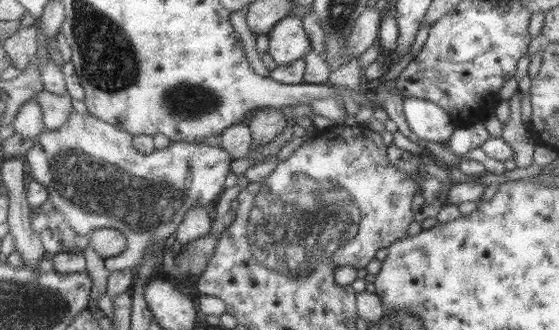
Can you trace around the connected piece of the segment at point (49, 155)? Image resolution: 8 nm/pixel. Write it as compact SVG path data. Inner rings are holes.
M87 110L86 114L73 111L69 123L60 127L60 129L52 131L51 129L44 128L44 131L38 136L38 144L25 156L33 172L33 177L50 190L50 201L54 204L54 207L60 210L60 213L62 213L64 217L68 218L68 223L72 225L72 229L82 233L88 233L101 228L110 228L126 235L126 239L128 239L126 252L122 253L122 256L106 259L106 268L111 273L126 269L140 269L142 263L144 263L144 257L148 255L148 247L156 245L156 241L166 241L167 237L176 236L190 208L210 205L210 201L214 201L218 195L221 195L225 189L224 183L226 183L226 177L228 177L228 173L230 173L230 165L232 165L232 160L234 159L221 145L214 146L188 142L174 143L166 149L157 149L154 153L145 154L134 145L134 138L135 135L133 133L125 129L120 129L118 126L112 125L108 121L102 121L101 118L89 113L89 110Z

